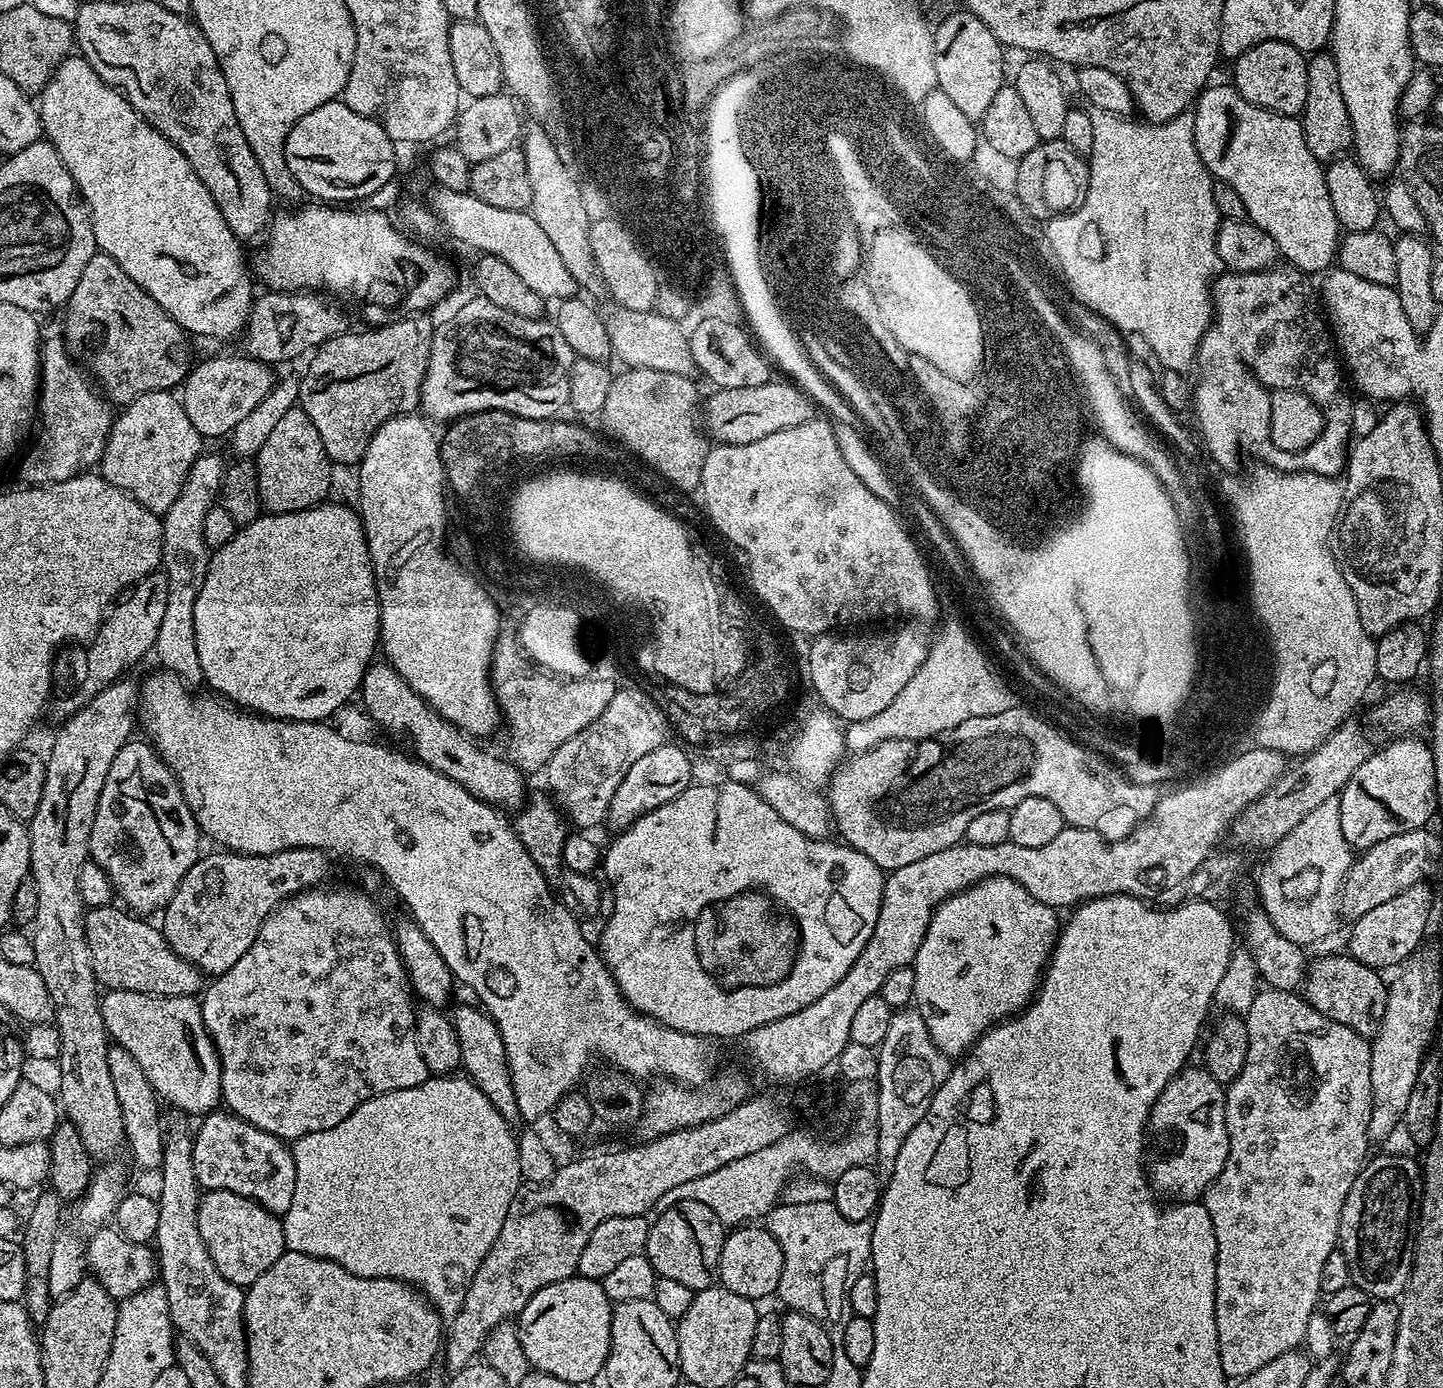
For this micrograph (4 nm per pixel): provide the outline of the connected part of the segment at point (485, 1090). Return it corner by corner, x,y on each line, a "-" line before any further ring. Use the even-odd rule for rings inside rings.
464,1004
461,1008
454,1008
451,1009
450,1019
458,1038
460,1068
463,1075
472,1080
474,1086
478,1086
482,1094
486,1094
486,1098
490,1098
492,1105
504,1115
505,1120
515,1121
520,1111
514,1098
514,1082
510,1078
506,1046
502,1042
502,1034
498,1030
496,1021
479,1007
476,1009

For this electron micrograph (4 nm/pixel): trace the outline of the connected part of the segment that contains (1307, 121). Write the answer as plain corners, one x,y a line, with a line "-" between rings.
1331,51
1313,52
1307,57
1308,81
1306,82
1306,106
1302,113
1306,146
1310,146
1310,154
1321,162
1331,162
1345,155
1344,151
1352,148
1352,127
1350,126
1350,110
1346,110
1346,102
1342,98
1342,86
1338,86
1338,66

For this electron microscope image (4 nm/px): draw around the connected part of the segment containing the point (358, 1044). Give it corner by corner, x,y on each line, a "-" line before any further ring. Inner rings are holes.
317,886
306,892
299,892
297,896
289,896
277,906
262,922
250,950
246,950
246,954
242,954
242,958
238,958
238,962
234,962
230,970
215,977
202,992
200,1009
204,1015
204,1025
220,1055
220,1095
223,1107
246,1122
258,1126
258,1130
266,1130
266,1134
274,1134
285,1142
314,1134
318,1130
330,1130
330,1126
338,1126
338,1122
350,1118
352,1111
362,1106
362,1102
387,1092
418,1086
430,1076
426,1062
420,1057
418,1050
414,996
410,991
408,973
405,972
404,963
396,949
393,929
384,921
379,906
366,893
328,887

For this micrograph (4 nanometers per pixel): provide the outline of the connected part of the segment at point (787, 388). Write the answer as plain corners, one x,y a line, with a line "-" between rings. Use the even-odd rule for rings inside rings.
776,378
762,386
713,391
713,396
708,400
708,409
704,412
704,420
702,416
707,435
716,444
745,444
758,442
758,438
766,438
766,434
778,434
778,430
802,426
807,420
813,419
814,404
808,393
795,383
785,383

